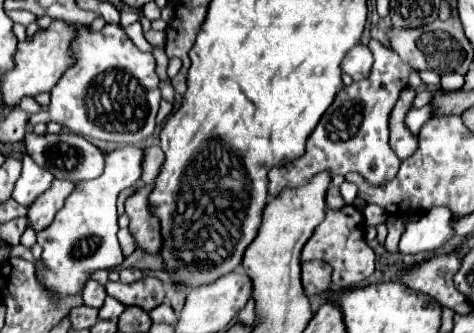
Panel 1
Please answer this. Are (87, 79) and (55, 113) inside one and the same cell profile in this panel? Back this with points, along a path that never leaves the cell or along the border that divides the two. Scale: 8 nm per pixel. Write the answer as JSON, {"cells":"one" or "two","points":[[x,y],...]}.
{"cells":"one","points":[[57,108]]}

